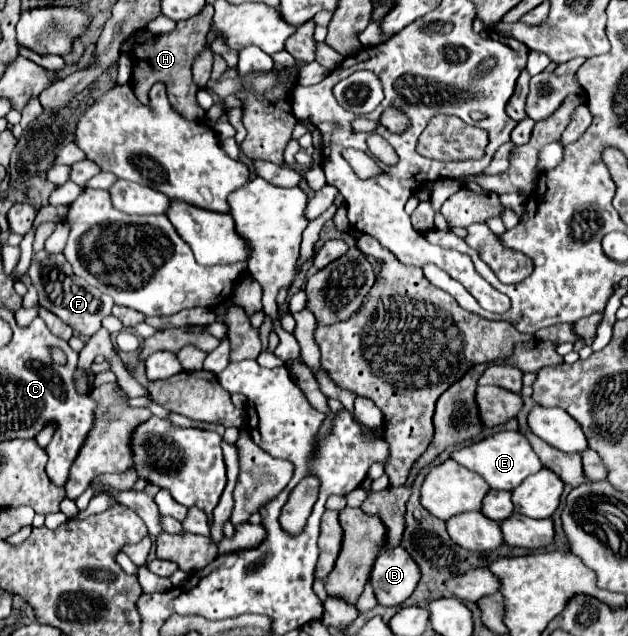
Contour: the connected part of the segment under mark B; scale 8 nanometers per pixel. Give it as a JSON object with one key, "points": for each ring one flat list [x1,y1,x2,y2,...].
{"points":[[402,546,390,548,378,556,370,584,380,606,400,606,418,584,418,566]]}

